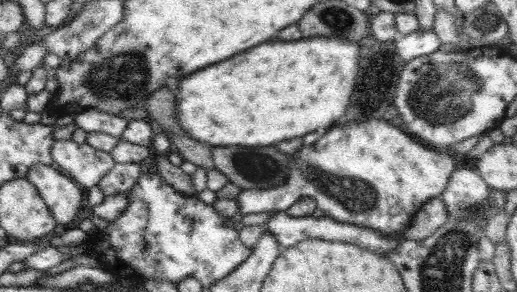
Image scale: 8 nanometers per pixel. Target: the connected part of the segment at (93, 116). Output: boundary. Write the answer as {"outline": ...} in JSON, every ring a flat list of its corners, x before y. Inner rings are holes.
{"outline":[[94,107,79,111,74,123,87,133,102,132,121,140,129,121,120,115,104,113]]}

